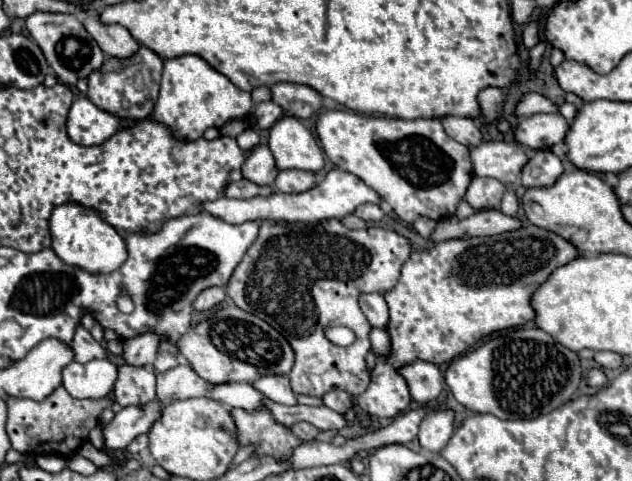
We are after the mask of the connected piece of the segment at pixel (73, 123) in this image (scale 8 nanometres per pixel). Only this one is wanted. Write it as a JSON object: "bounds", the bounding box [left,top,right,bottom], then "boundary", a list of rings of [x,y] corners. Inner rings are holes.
{"bounds":[67,97,121,145],"boundary":[[[87,97],[75,99],[67,119],[67,133],[77,145],[101,145],[121,127],[121,117],[95,107]]]}

